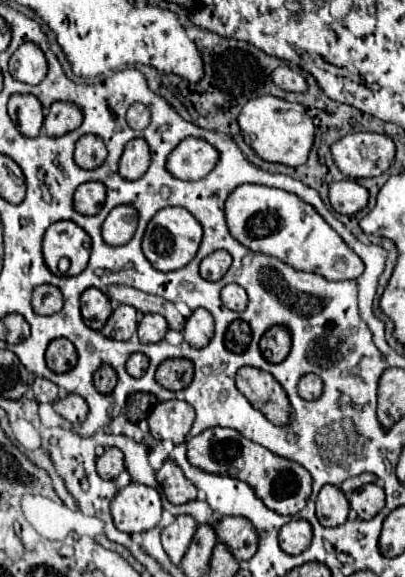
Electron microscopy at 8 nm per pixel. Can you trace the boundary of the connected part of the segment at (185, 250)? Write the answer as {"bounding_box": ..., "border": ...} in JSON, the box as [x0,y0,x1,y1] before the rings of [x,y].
{"bounding_box":[142,207,202,271],"border":[[[166,207],[150,219],[142,237],[142,251],[154,269],[176,271],[194,259],[200,241],[202,241],[202,227],[194,219],[194,215],[182,207]]]}

